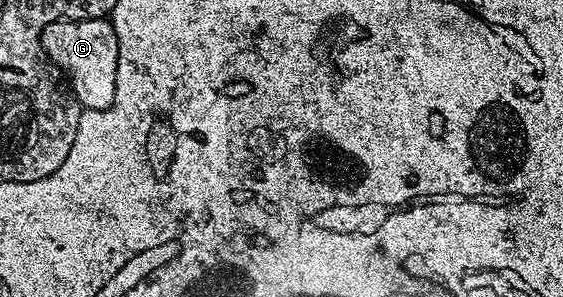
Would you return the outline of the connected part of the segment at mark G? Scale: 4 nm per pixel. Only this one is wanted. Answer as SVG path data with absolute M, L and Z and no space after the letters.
M98 17L84 21L54 21L43 32L43 49L63 72L83 109L107 109L117 91L117 31L110 20Z

